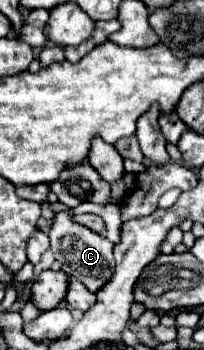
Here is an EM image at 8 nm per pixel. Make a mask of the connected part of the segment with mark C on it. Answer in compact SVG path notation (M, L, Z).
M58 211L54 215L54 223L52 223L48 237L50 237L50 249L56 257L56 261L62 265L62 271L66 271L66 273L70 273L70 277L82 281L92 293L96 293L110 281L110 277L114 273L114 257L112 257L114 245L106 237L72 221L70 211Z

